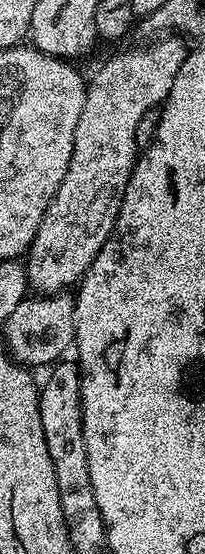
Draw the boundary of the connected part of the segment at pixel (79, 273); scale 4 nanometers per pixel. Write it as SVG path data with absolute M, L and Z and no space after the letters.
M162 36L138 45L142 46L108 59L94 79L89 79L84 112L76 120L70 167L24 258L26 280L35 295L66 292L81 282L100 248L114 233L118 208L140 153L136 128L144 112L161 107L168 92L172 92L176 72L180 72L188 53L187 43L178 36Z

